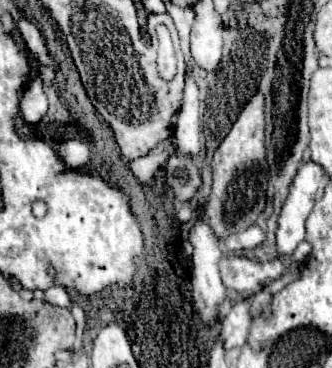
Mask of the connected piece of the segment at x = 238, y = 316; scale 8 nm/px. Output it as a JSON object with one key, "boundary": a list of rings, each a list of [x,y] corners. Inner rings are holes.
{"boundary":[[[241,298],[233,304],[233,310],[229,312],[229,316],[223,320],[223,328],[221,328],[221,336],[225,340],[225,348],[235,348],[235,346],[243,346],[247,342],[247,334],[249,334],[249,312],[247,312],[247,298]]]}

